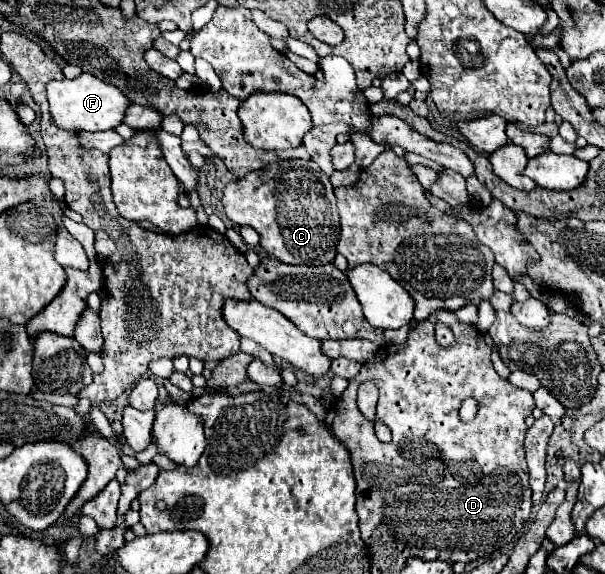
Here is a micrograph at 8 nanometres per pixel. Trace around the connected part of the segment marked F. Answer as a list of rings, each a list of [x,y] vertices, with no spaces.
[[[81,74],[75,80],[53,80],[47,84],[47,100],[49,100],[49,114],[53,124],[63,130],[109,130],[123,122],[123,112],[131,104],[115,86],[103,84],[95,80],[91,74]]]

